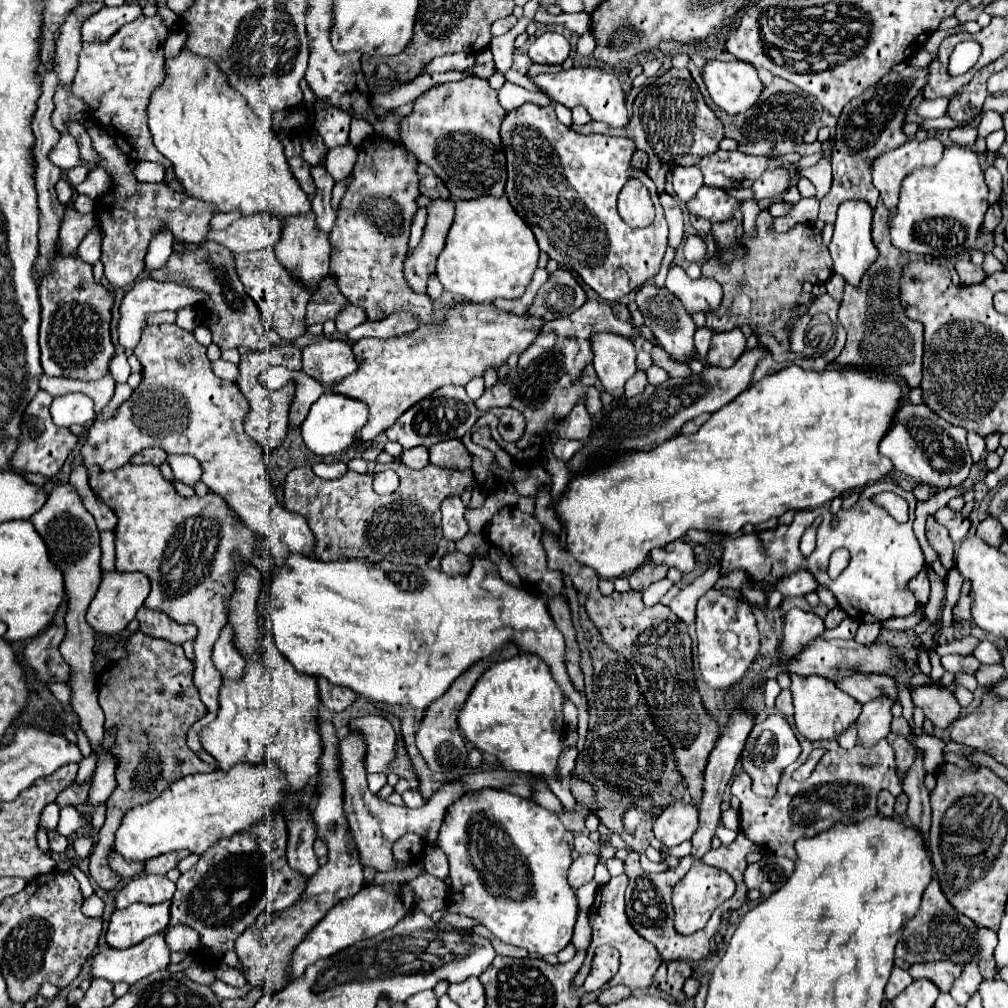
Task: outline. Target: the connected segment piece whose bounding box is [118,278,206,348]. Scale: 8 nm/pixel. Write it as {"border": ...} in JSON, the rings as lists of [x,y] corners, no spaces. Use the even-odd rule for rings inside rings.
{"border":[[[144,278],[144,280],[138,280],[134,284],[134,288],[122,298],[122,304],[120,304],[120,320],[118,320],[118,342],[120,346],[124,348],[136,348],[140,336],[142,336],[142,326],[146,326],[146,316],[152,314],[152,312],[162,312],[162,310],[172,310],[172,312],[178,312],[180,308],[186,308],[186,306],[192,306],[192,304],[200,304],[206,296],[198,290],[192,290],[192,288],[184,288],[184,286],[178,286],[178,284],[172,284],[172,282],[156,282],[152,278]]]}

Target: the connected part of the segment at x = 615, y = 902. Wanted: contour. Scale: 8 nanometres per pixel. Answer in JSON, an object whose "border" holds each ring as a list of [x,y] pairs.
{"border":[[[616,876],[612,878],[608,884],[598,888],[598,896],[594,900],[594,904],[590,908],[589,922],[592,928],[592,940],[590,948],[592,948],[592,959],[597,947],[602,944],[614,946],[620,952],[620,970],[618,974],[605,984],[599,991],[616,986],[616,984],[624,984],[628,988],[648,988],[654,982],[654,974],[658,970],[658,966],[662,964],[662,958],[658,956],[654,944],[646,942],[642,936],[638,936],[638,932],[634,932],[632,924],[628,922],[628,916],[624,912],[624,890],[628,886],[628,876]]]}

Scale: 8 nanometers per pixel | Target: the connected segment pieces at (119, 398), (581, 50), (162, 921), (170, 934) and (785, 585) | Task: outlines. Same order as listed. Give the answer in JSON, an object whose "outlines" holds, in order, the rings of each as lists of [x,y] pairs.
{"outlines":[[[[116,384],[116,394],[114,394],[114,398],[112,398],[110,404],[108,404],[108,412],[102,412],[102,418],[104,418],[104,416],[110,416],[112,410],[116,410],[116,406],[122,404],[122,402],[130,396],[130,392],[132,392],[132,388],[130,388],[128,384]]],[[[586,32],[586,34],[582,34],[582,36],[578,38],[578,42],[576,42],[576,52],[578,52],[580,56],[590,56],[590,54],[594,52],[594,46],[596,46],[596,42],[594,42],[592,34]]],[[[132,904],[124,910],[114,910],[106,930],[106,942],[112,948],[130,948],[144,938],[166,928],[170,920],[168,904]]],[[[183,924],[172,927],[166,933],[165,941],[171,952],[190,953],[198,950],[198,932]]],[[[800,570],[800,572],[794,572],[790,576],[784,576],[776,584],[776,590],[780,590],[784,598],[788,598],[788,596],[806,596],[810,592],[816,592],[816,588],[818,588],[818,582],[806,570]]]]}

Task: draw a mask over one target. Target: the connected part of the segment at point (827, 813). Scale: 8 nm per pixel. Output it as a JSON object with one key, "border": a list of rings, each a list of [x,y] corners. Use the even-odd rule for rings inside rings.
{"border":[[[798,736],[802,754],[800,758],[788,766],[782,774],[782,780],[778,784],[776,798],[766,800],[750,790],[750,776],[746,772],[740,772],[732,780],[732,796],[740,800],[740,828],[742,832],[758,846],[778,854],[786,856],[790,860],[796,860],[794,842],[804,836],[814,836],[826,828],[830,828],[834,822],[860,822],[866,816],[876,814],[876,796],[880,790],[890,790],[894,796],[902,792],[902,784],[896,776],[896,762],[894,762],[894,750],[886,740],[876,744],[872,750],[866,750],[862,746],[854,746],[852,750],[842,750],[836,740],[830,742],[808,742],[804,736]],[[814,748],[824,748],[824,756],[816,764],[814,772],[808,780],[796,782],[792,778],[792,772],[806,762],[810,752]]]}

